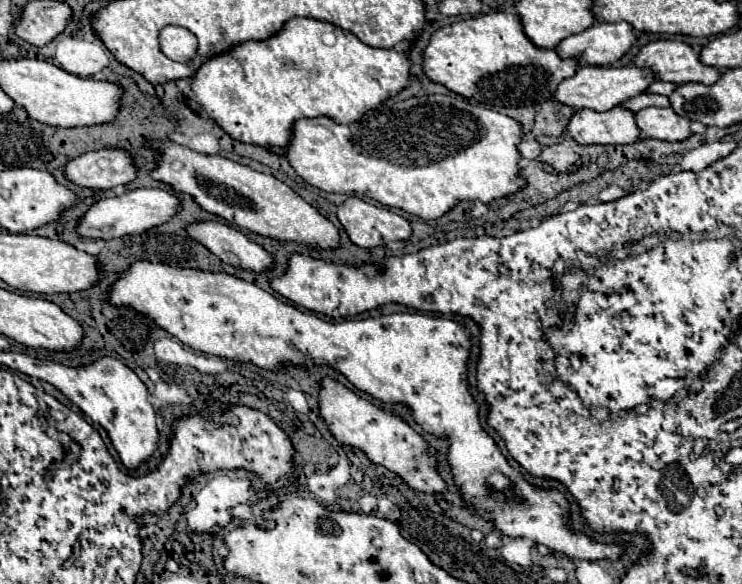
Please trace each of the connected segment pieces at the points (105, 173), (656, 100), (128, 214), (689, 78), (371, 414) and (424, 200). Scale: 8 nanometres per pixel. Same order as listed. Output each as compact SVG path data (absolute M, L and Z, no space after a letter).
M103 148L103 150L81 154L79 158L71 160L65 166L65 174L77 186L87 186L87 188L95 188L95 190L109 190L119 184L127 186L129 182L133 182L137 178L137 164L135 164L135 158L121 148Z
M639 94L635 98L629 98L623 106L629 108L629 110L633 110L633 112L639 112L639 110L649 108L649 106L667 108L669 106L669 98L667 96L661 96L661 94Z
M137 188L129 190L123 196L113 196L113 198L103 198L99 200L81 220L77 232L87 238L101 238L101 240L111 240L127 234L141 234L151 228L157 228L165 222L169 222L177 212L181 210L181 200L173 196L167 190L161 188Z
M657 40L643 46L633 64L639 68L651 68L659 80L675 84L715 84L721 76L717 68L699 60L699 52L679 40Z
M333 378L323 380L323 388L319 392L319 412L339 442L361 448L371 462L381 464L387 470L399 474L413 490L445 492L443 478L435 474L435 470L431 470L431 462L423 458L423 446L427 446L427 442L399 416L385 412L383 408L377 408L375 404L367 402L353 390L347 390Z
M431 94L425 98L383 104L383 108L369 110L363 120L353 124L339 124L327 116L301 118L295 122L293 142L285 148L285 158L305 182L319 190L367 196L383 206L401 208L423 220L431 220L443 216L461 200L479 200L489 204L523 190L525 180L519 174L521 140L523 130L517 120L471 104L463 96Z

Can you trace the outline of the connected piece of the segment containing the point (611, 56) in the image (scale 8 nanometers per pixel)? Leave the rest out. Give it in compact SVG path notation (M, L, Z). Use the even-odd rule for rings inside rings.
M595 22L591 28L565 38L557 52L561 58L577 58L581 64L609 66L625 56L637 34L629 22Z

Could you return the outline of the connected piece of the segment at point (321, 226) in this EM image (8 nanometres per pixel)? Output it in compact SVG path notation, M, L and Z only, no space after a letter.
M153 142L151 146L163 150L161 162L151 172L151 176L173 186L179 192L191 194L203 210L217 214L229 224L247 228L249 232L265 238L295 242L305 248L337 250L341 246L339 230L323 214L319 214L317 208L305 202L299 194L295 194L287 184L283 184L275 176L255 172L223 156L199 154L177 142Z

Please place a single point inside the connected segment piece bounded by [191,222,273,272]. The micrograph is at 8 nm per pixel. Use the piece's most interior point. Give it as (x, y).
(233, 247)

